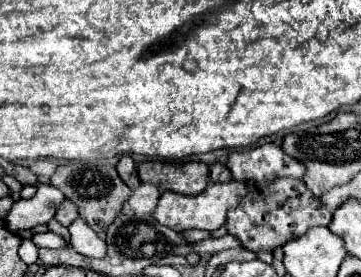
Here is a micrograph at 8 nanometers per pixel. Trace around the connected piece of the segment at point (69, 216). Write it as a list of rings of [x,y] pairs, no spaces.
[[[65,199],[65,201],[61,203],[61,207],[57,209],[57,213],[55,213],[55,219],[57,219],[61,225],[65,225],[65,227],[69,227],[77,217],[79,217],[77,207],[75,207],[69,199]]]

